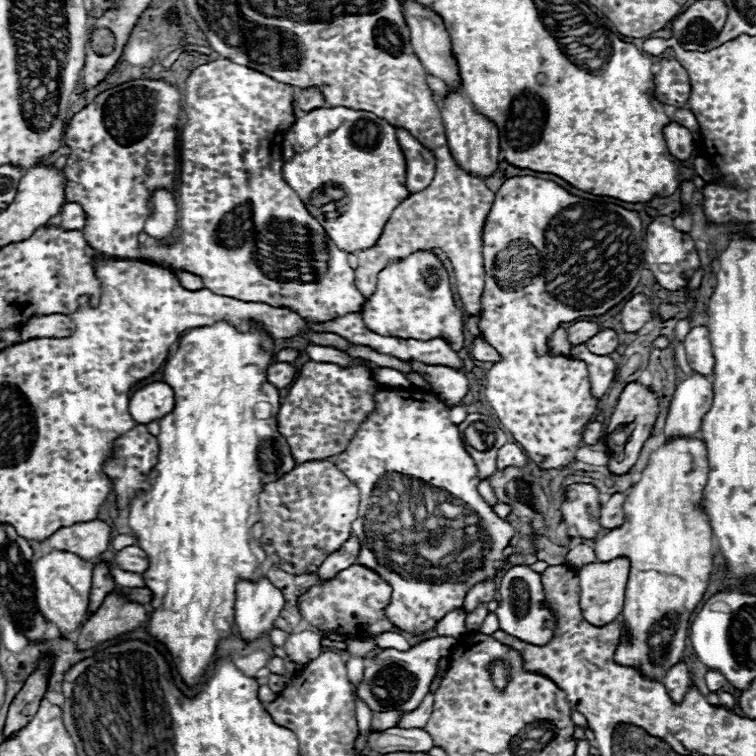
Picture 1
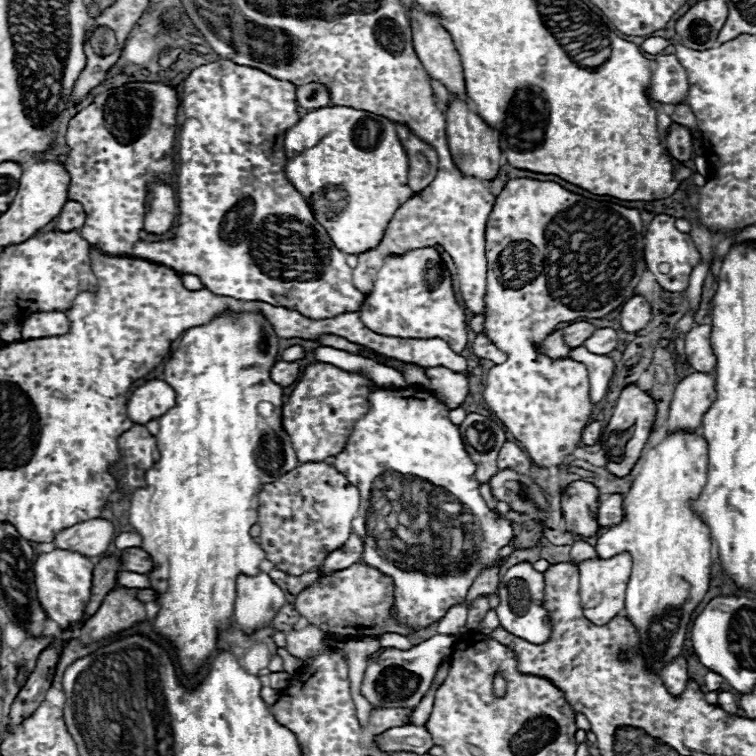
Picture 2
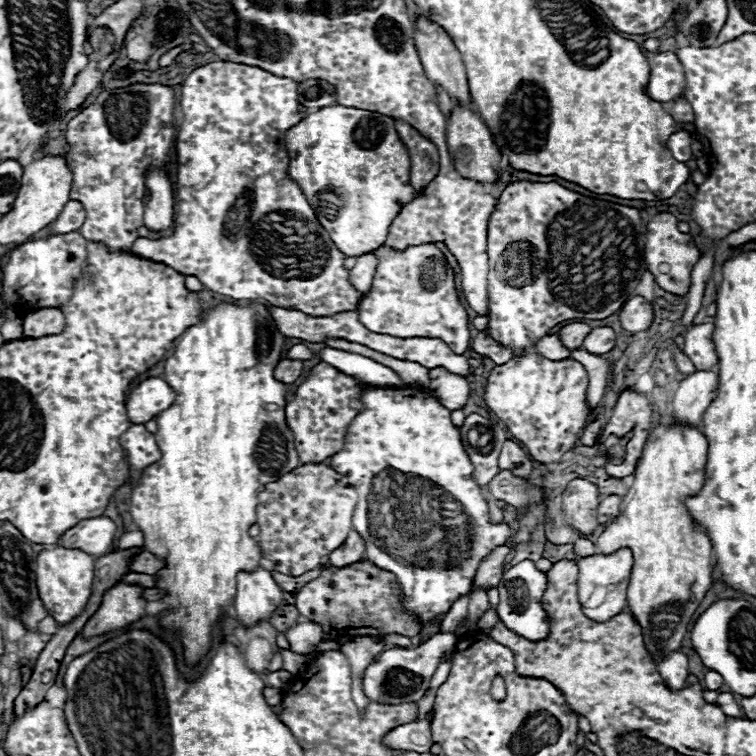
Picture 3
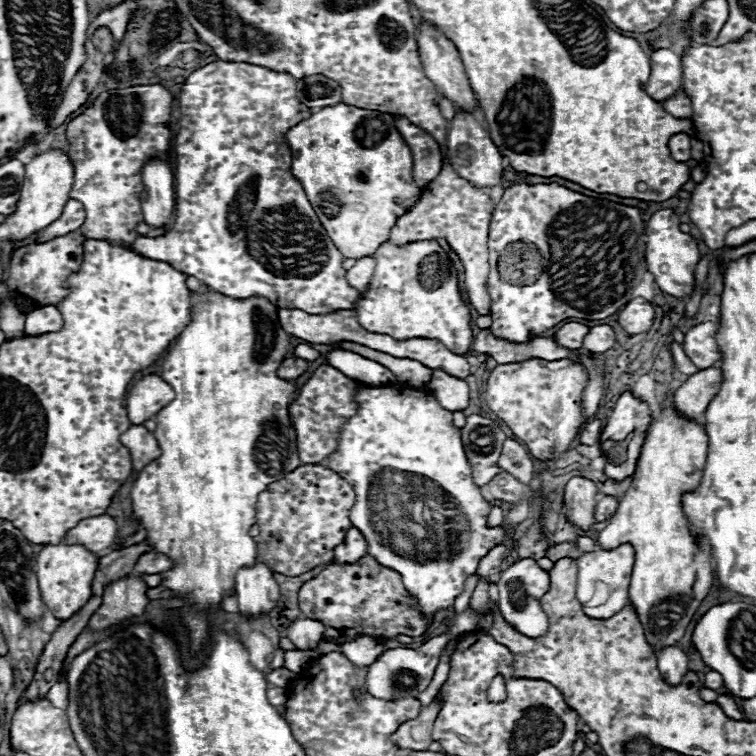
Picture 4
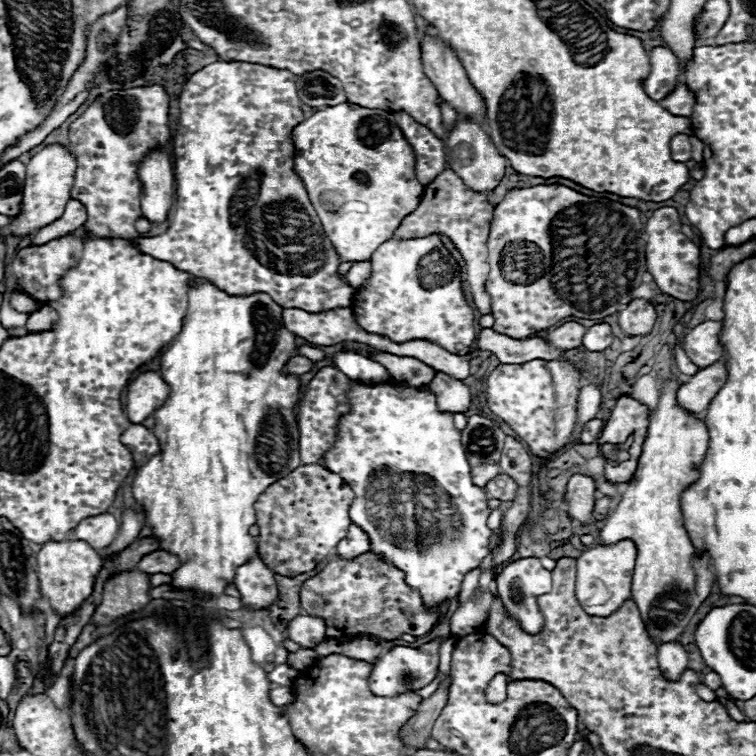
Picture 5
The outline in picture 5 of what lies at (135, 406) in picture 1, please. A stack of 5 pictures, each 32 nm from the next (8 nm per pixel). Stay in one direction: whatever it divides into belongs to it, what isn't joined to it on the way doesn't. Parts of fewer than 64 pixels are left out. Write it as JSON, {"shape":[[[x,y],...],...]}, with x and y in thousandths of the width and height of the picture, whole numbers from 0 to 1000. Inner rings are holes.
{"shape":[[[206,492],[183,495],[167,513],[167,545],[172,558],[185,561],[198,553],[222,524],[228,524],[228,516]]]}

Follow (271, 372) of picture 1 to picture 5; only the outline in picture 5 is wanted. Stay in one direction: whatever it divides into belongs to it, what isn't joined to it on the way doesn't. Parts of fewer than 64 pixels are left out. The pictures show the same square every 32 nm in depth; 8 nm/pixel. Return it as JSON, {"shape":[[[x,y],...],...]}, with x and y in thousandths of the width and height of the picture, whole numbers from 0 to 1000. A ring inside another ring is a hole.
{"shape":[[[389,471],[381,476],[381,481],[376,484],[376,492],[378,495],[389,495],[389,497],[397,497],[402,492],[410,492],[413,487],[413,476],[402,474],[402,471]]]}

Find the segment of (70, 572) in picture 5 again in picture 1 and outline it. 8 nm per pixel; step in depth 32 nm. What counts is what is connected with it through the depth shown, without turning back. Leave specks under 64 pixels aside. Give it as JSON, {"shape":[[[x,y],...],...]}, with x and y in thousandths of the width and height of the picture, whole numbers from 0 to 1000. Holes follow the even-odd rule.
{"shape":[[[69,730],[56,735],[45,751],[48,802],[61,823],[71,825],[85,847],[101,841],[103,831],[116,817],[116,791],[122,778],[122,746],[95,730]]]}

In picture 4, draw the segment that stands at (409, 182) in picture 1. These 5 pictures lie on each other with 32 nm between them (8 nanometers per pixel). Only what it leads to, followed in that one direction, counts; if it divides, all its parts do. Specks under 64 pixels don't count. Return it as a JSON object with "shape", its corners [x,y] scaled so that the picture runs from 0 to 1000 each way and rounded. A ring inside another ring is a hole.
{"shape":[[[524,156],[524,169],[529,169],[529,180],[534,180],[534,188],[540,190],[540,196],[545,196],[548,243],[556,243],[556,249],[561,249],[579,233],[585,222],[582,193],[569,177],[542,164],[537,156]]]}

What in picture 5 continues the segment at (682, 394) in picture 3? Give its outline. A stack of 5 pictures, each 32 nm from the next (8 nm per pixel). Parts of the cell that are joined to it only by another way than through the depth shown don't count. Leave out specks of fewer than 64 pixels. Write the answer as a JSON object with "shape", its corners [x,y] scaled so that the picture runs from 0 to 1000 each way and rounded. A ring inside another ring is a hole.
{"shape":[[[958,474],[944,479],[937,487],[923,489],[918,497],[905,505],[897,519],[894,519],[894,532],[899,540],[915,548],[929,548],[942,526],[950,521],[955,508],[960,505],[960,487],[958,487]]]}

